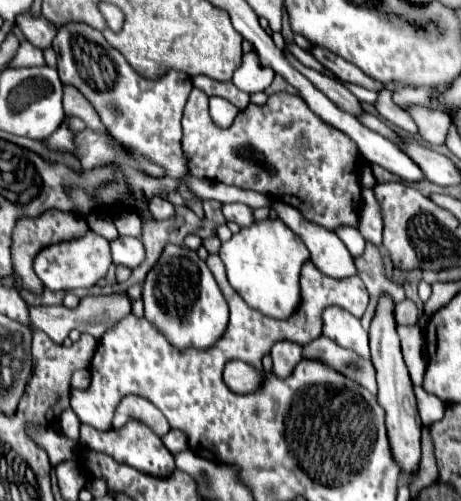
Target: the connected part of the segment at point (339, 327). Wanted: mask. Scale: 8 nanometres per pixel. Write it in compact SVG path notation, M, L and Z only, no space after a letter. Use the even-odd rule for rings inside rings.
M337 306L327 308L323 312L323 334L335 340L339 346L357 352L361 358L371 358L367 332L363 330L359 318L355 318L347 310Z

